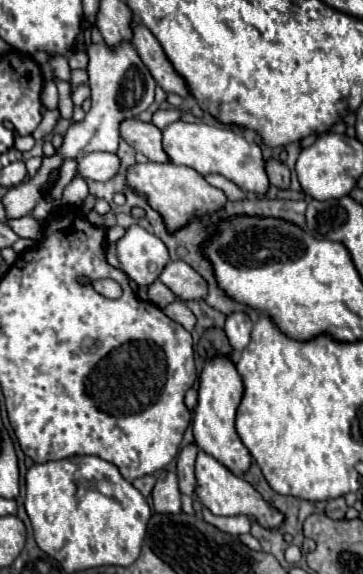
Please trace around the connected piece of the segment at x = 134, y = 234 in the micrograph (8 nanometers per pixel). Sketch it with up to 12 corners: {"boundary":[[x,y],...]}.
{"boundary":[[135,224],[117,242],[131,280],[149,286],[167,266],[157,236]]}

